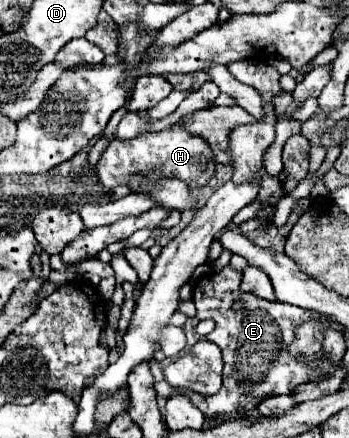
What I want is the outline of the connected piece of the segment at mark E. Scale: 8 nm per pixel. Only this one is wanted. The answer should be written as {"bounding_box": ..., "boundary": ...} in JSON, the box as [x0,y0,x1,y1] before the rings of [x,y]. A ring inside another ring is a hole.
{"bounding_box":[184,265,318,419],"boundary":[[[230,265],[224,267],[220,273],[212,273],[200,279],[194,285],[192,299],[196,303],[196,317],[188,319],[184,325],[186,333],[186,347],[192,347],[200,335],[196,333],[196,325],[204,319],[212,319],[216,329],[206,337],[208,341],[216,343],[222,349],[224,357],[224,383],[216,395],[194,395],[196,407],[204,415],[238,415],[236,419],[258,419],[256,407],[260,401],[290,393],[294,385],[302,385],[306,381],[316,381],[318,369],[308,369],[308,357],[290,357],[288,343],[294,339],[294,327],[302,321],[318,319],[318,313],[300,309],[296,305],[286,305],[280,301],[266,301],[252,293],[240,291],[242,275],[236,273]],[[236,301],[244,301],[244,309],[240,313],[232,311]],[[190,323],[190,325],[188,325]],[[306,361],[306,365],[304,365]]]}

